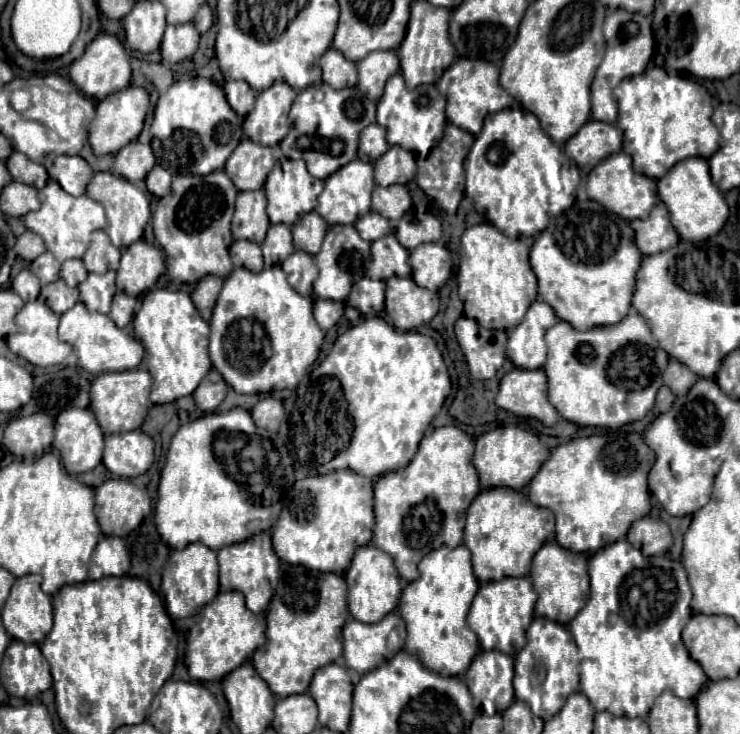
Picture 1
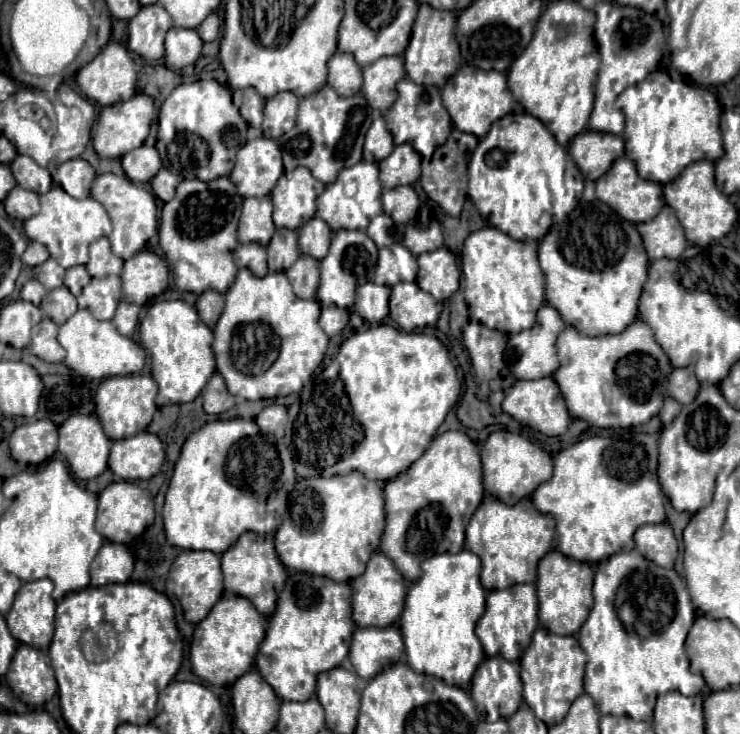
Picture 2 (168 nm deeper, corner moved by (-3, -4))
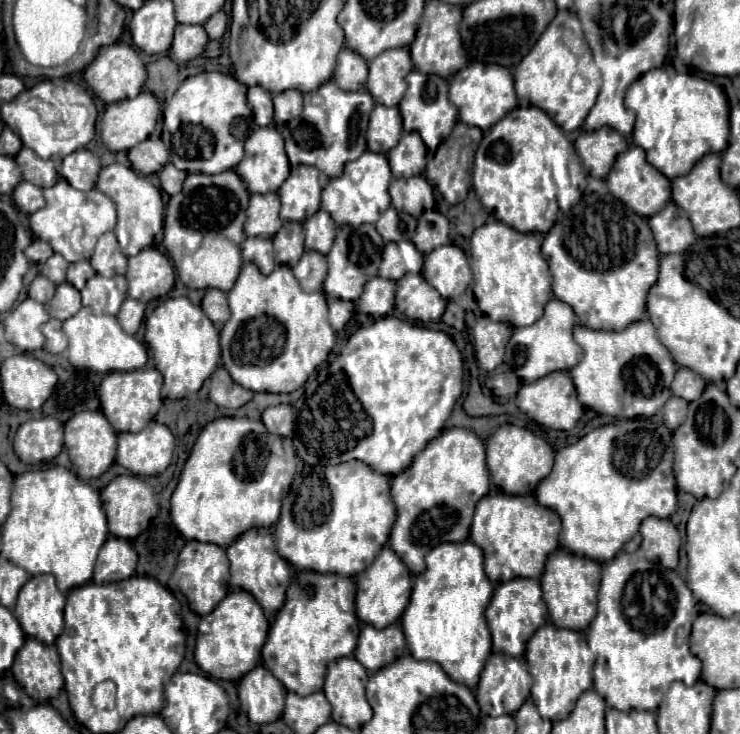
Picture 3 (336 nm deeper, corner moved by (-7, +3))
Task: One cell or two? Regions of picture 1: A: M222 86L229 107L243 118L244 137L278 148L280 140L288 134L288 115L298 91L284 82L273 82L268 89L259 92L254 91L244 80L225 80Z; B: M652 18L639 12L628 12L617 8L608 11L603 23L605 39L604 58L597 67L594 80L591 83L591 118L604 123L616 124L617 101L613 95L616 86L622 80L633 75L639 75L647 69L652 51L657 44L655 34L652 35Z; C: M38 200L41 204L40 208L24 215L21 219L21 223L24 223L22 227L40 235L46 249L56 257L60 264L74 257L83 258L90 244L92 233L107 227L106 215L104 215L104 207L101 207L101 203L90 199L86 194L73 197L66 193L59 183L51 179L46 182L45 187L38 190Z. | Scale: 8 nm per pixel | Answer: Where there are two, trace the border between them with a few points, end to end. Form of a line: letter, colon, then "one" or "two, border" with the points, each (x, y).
A: two, border (257, 92), (254, 106), (243, 118)
B: one
C: one

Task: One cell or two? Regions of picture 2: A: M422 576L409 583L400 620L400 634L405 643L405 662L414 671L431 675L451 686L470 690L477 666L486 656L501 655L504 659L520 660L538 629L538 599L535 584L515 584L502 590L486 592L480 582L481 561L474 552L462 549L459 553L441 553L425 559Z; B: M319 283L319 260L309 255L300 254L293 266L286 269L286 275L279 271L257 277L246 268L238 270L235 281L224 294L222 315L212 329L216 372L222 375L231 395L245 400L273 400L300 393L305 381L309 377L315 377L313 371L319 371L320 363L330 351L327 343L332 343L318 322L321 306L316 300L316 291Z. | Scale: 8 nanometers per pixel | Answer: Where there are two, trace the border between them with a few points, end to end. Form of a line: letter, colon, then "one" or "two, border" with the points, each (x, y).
A: two, border (487, 593), (485, 595), (484, 610), (474, 627), (474, 633), (486, 655)
B: two, border (286, 274), (292, 291), (296, 296), (305, 299), (313, 298), (315, 300)

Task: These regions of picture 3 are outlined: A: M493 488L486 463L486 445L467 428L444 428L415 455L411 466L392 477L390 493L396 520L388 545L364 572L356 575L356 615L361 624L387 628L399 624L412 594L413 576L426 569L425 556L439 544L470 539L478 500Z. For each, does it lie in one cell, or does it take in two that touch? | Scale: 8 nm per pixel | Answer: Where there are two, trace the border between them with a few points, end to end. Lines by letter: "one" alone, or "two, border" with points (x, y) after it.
A: two, border (389, 544), (401, 560), (413, 575)

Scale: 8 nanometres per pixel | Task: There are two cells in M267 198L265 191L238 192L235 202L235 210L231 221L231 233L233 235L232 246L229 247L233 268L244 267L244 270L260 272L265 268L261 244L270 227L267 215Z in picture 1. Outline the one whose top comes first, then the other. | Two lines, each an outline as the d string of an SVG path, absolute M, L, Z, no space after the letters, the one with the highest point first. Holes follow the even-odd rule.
M258 190L238 192L233 219L231 221L233 240L245 239L256 244L262 244L271 225L266 209L267 198L265 191Z
M245 239L233 240L229 247L233 268L244 267L244 270L260 272L265 268L261 244L253 243Z

